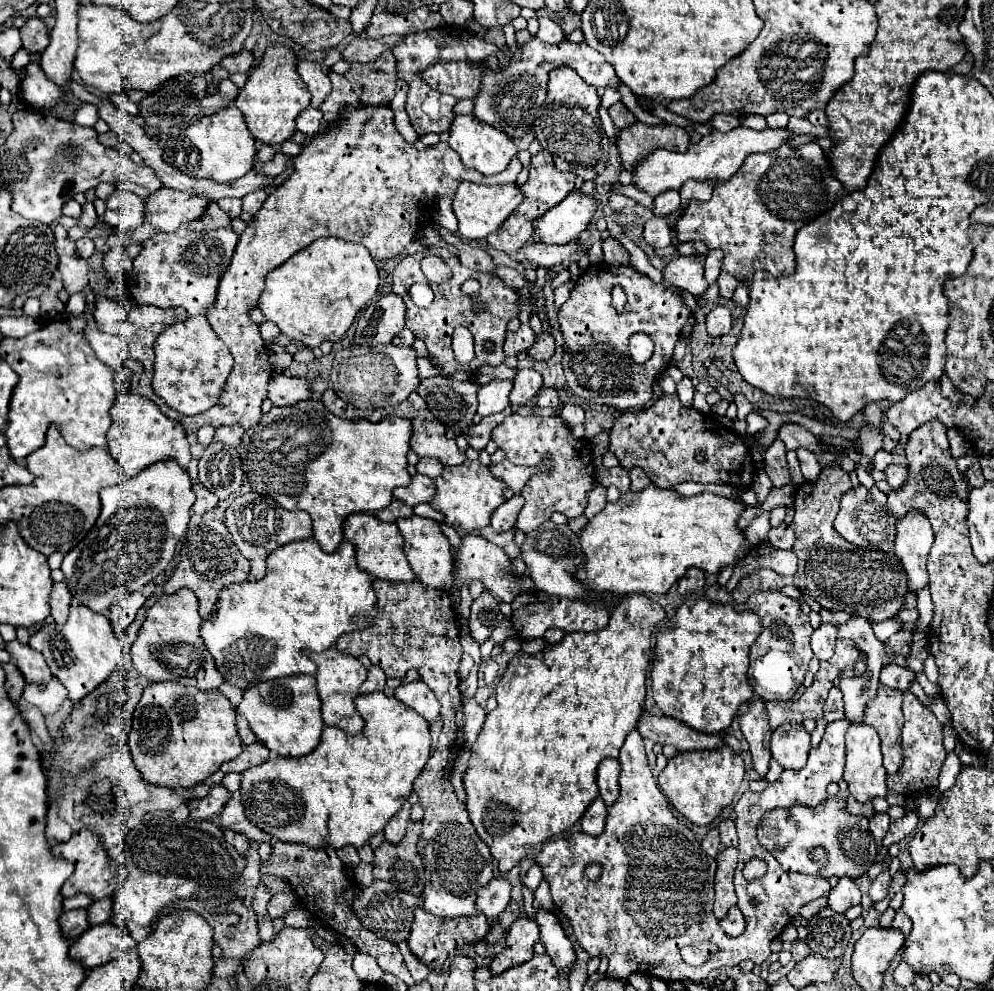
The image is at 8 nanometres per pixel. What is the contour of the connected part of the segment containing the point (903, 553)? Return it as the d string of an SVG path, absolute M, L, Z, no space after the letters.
M910 510L910 514L896 522L896 530L896 556L908 574L910 590L918 592L928 584L926 560L934 542L932 526L924 512Z

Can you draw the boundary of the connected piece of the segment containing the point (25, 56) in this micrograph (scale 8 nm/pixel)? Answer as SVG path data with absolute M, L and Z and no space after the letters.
M20 48L18 52L16 52L16 56L14 56L14 66L16 68L22 68L22 66L26 66L26 64L30 64L31 62L40 63L41 55L39 53L30 54L24 50L24 48Z

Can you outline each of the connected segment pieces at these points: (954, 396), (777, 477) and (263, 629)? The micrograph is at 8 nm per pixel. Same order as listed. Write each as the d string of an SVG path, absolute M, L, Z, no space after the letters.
M942 378L942 382L940 382L941 386L941 394L945 397L951 400L955 403L961 403L962 402L962 394L959 390L956 390L954 388L954 384L948 380L948 378Z
M774 440L774 444L766 450L764 470L776 488L792 484L792 478L788 472L788 462L786 462L786 448L782 446L780 440Z
M314 538L296 540L270 554L268 574L264 580L248 580L222 590L216 602L216 614L202 624L200 636L208 652L214 656L218 670L224 674L224 680L242 690L272 678L316 674L314 664L302 650L324 652L338 640L338 636L372 626L378 612L372 582L374 578L358 568L356 548L352 542L344 540L336 552L326 554Z

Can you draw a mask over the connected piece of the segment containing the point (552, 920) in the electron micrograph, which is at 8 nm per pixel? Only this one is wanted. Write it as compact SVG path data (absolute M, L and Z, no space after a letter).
M538 910L536 922L540 926L540 942L544 944L546 954L552 958L554 966L558 966L560 970L572 970L576 964L576 952L558 918L546 910Z

